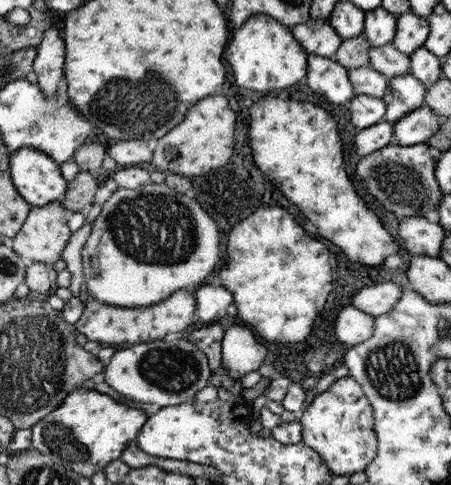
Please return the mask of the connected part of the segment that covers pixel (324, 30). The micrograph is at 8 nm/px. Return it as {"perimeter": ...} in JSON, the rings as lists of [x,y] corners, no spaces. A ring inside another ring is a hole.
{"perimeter":[[[309,18],[306,22],[293,25],[289,29],[307,54],[332,58],[340,45],[341,37],[326,20]]]}

